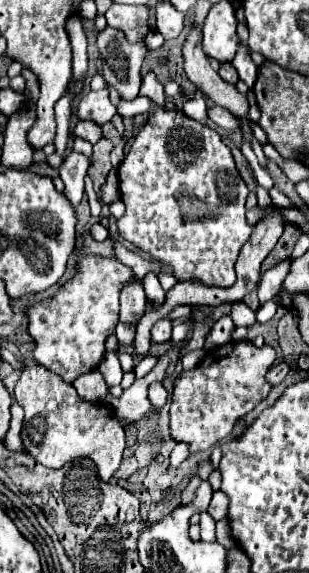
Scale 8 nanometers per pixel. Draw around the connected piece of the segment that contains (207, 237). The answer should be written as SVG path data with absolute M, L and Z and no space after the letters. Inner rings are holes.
M154 81L152 103L154 109L150 111L148 123L136 135L128 155L118 167L120 193L126 205L124 217L118 219L118 231L140 251L168 265L178 281L200 281L204 285L230 287L236 281L234 265L240 249L252 235L252 229L246 223L248 187L234 165L230 149L214 129L186 117L182 111L164 109L164 85L160 81Z

